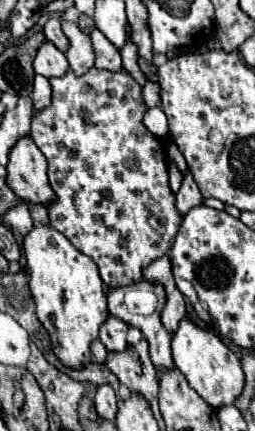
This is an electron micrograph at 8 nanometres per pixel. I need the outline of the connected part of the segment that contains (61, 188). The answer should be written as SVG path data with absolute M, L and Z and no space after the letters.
M92 68L84 76L74 76L74 72L68 70L62 78L50 78L50 84L52 84L52 104L46 110L34 114L32 130L30 130L32 140L36 142L36 146L40 148L40 152L44 152L44 156L48 160L48 180L50 180L52 190L56 192L56 202L48 206L50 224L56 230L60 230L80 252L84 252L86 256L90 256L96 262L100 278L106 284L112 284L112 286L136 284L136 282L142 280L142 268L148 266L154 258L160 258L162 254L166 254L172 248L172 238L178 234L180 222L182 222L182 218L180 218L180 214L178 214L178 210L174 206L174 194L170 192L170 186L168 186L166 148L142 124L142 116L146 112L142 90L140 90L138 82L132 82L132 78L128 78L128 74L118 74L118 72L98 70L98 68Z

